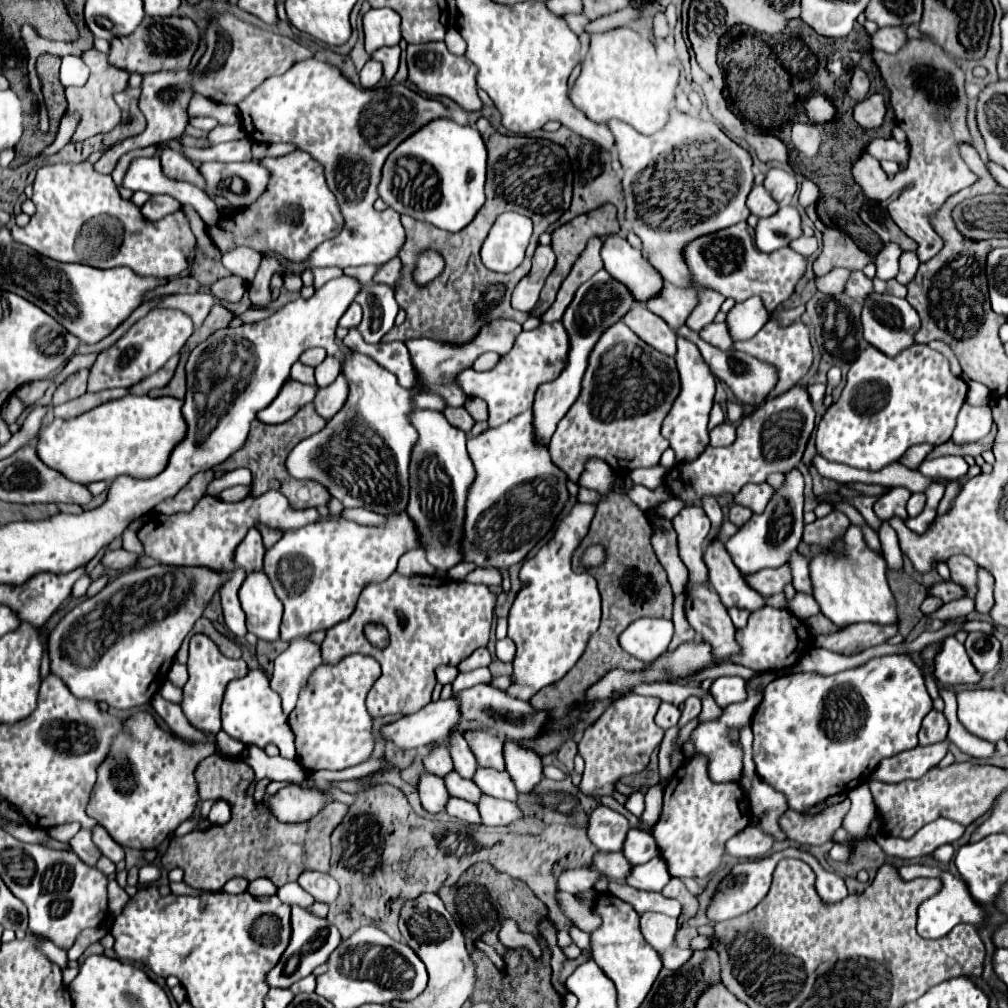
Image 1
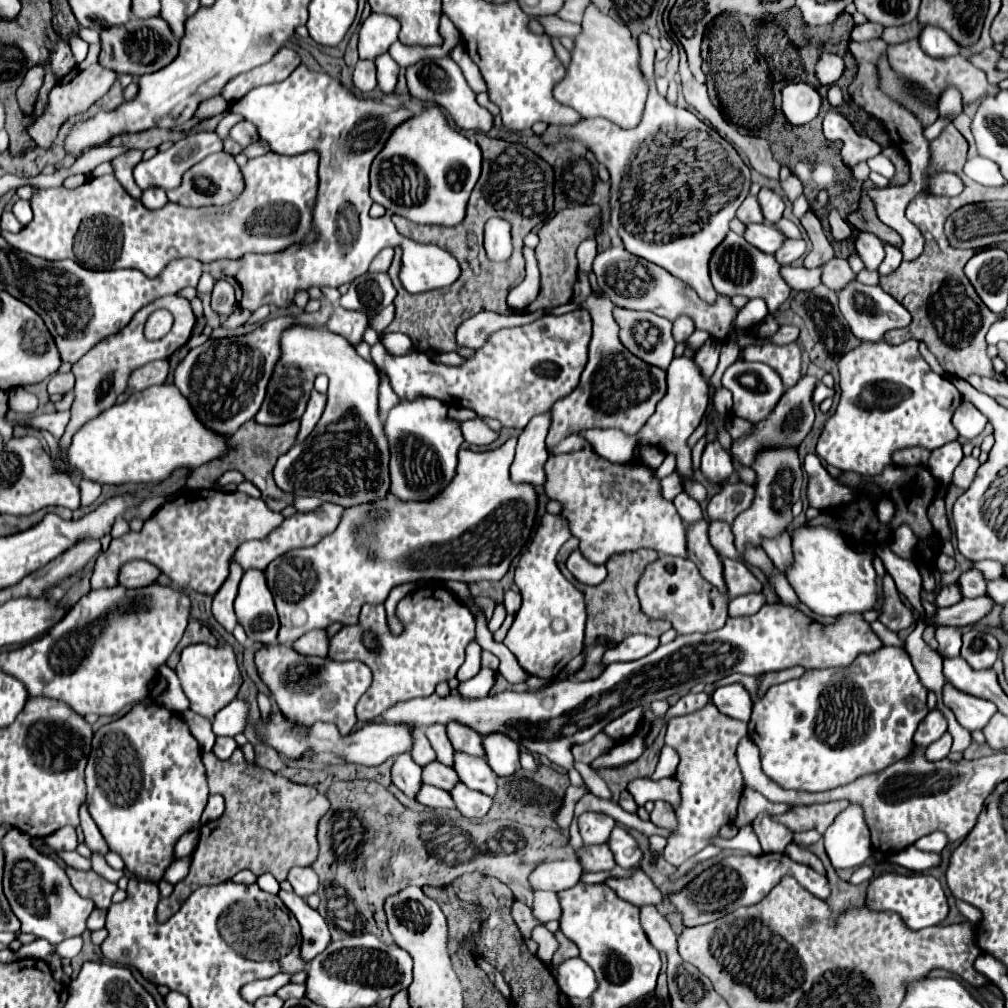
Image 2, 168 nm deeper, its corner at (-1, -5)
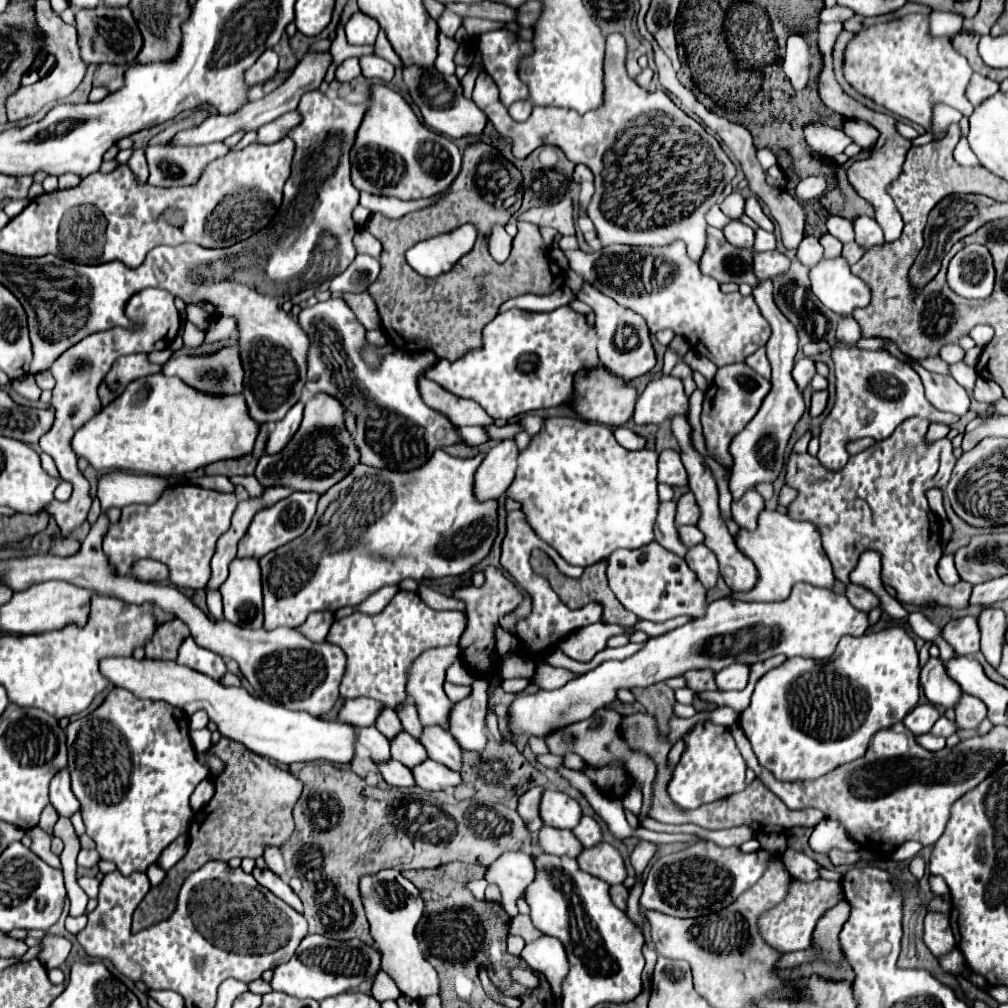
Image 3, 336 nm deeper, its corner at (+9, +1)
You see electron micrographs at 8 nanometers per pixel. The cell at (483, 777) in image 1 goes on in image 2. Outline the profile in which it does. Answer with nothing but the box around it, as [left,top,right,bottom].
[453,752,497,796]

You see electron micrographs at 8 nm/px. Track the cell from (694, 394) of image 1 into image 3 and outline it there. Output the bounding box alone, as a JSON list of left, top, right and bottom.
[635,376,689,424]

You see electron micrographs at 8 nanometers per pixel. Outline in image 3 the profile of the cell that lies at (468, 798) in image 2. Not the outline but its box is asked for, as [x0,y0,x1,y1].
[411,760,461,792]

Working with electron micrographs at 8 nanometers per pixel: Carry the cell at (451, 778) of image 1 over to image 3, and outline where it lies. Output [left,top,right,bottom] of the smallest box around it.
[389,732,427,768]

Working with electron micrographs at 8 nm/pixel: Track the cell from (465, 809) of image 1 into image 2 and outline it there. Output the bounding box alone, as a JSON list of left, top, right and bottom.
[417,784,455,808]

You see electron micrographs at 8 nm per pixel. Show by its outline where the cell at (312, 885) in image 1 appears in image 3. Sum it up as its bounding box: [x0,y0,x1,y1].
[263,846,285,878]

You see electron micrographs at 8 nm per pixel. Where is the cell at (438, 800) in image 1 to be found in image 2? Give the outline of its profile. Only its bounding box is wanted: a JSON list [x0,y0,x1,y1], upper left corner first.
[393,754,423,798]

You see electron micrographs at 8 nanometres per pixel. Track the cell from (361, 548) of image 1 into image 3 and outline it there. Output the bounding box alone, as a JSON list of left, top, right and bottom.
[259,450,497,628]

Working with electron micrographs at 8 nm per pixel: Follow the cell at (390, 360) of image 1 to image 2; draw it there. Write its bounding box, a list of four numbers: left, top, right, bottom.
[371,308,591,428]

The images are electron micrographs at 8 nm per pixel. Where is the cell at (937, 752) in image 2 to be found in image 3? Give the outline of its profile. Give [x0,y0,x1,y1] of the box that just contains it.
[931,716,955,736]

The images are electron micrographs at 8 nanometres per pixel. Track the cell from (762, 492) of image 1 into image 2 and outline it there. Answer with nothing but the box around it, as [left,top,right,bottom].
[707,484,755,522]

